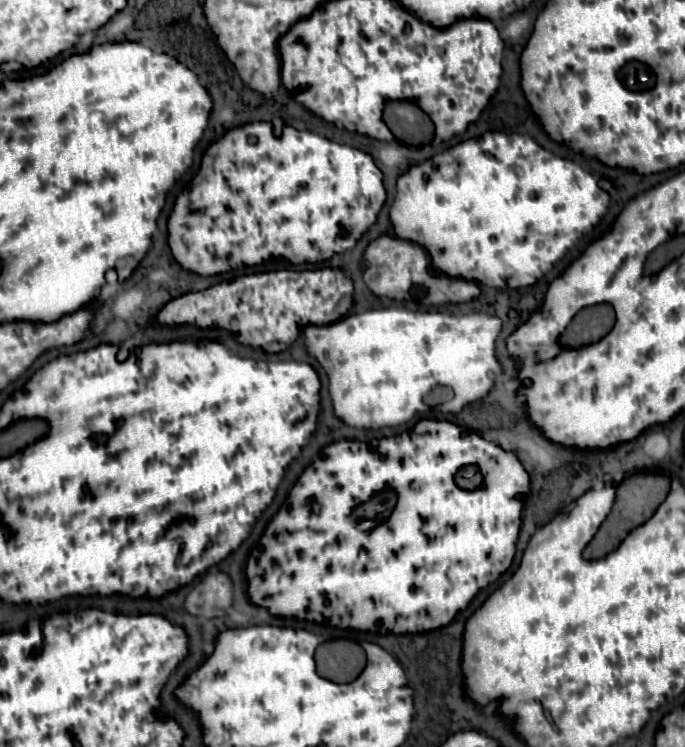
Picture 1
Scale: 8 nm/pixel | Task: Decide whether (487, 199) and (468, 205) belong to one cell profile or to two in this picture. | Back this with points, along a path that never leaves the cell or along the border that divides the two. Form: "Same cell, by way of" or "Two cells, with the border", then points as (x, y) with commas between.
Same cell, by way of (464, 198)

